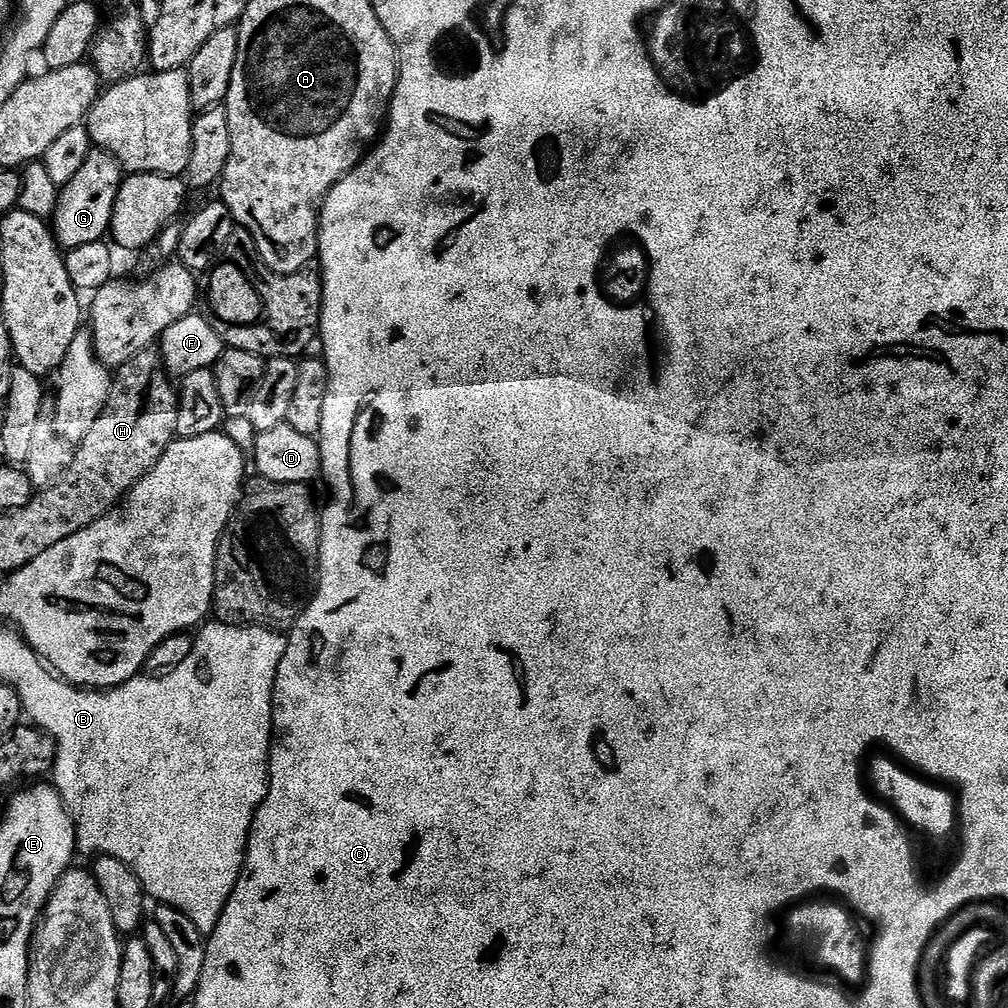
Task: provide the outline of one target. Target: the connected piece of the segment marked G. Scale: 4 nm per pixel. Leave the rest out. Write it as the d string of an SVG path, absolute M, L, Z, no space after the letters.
M93 147L86 162L82 162L78 169L78 174L74 174L74 178L60 190L60 201L54 217L54 235L61 249L86 246L86 242L98 242L109 235L114 202L125 175L119 160L102 148Z

